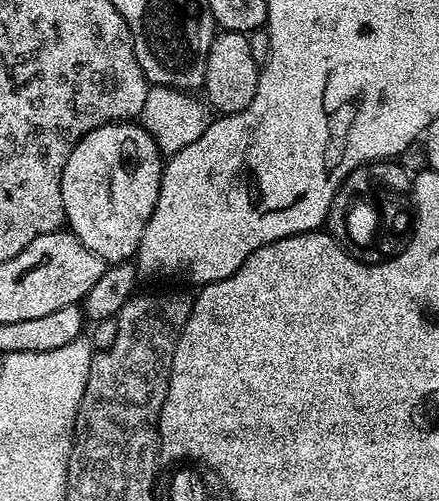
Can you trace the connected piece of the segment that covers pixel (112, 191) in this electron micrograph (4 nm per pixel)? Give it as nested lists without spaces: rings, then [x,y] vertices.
[[[134,120],[109,122],[88,132],[72,148],[62,177],[66,222],[74,237],[103,263],[125,262],[137,255],[144,228],[156,208],[163,165],[164,155],[156,140],[145,125]]]

